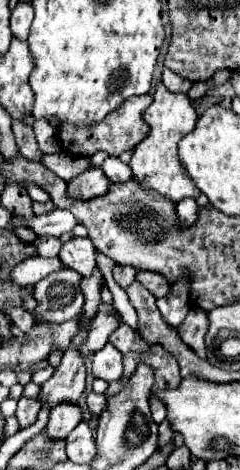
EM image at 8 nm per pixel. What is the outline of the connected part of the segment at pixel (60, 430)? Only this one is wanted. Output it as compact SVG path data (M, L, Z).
M57 404L51 410L47 434L49 438L65 438L83 420L81 408L77 404Z

